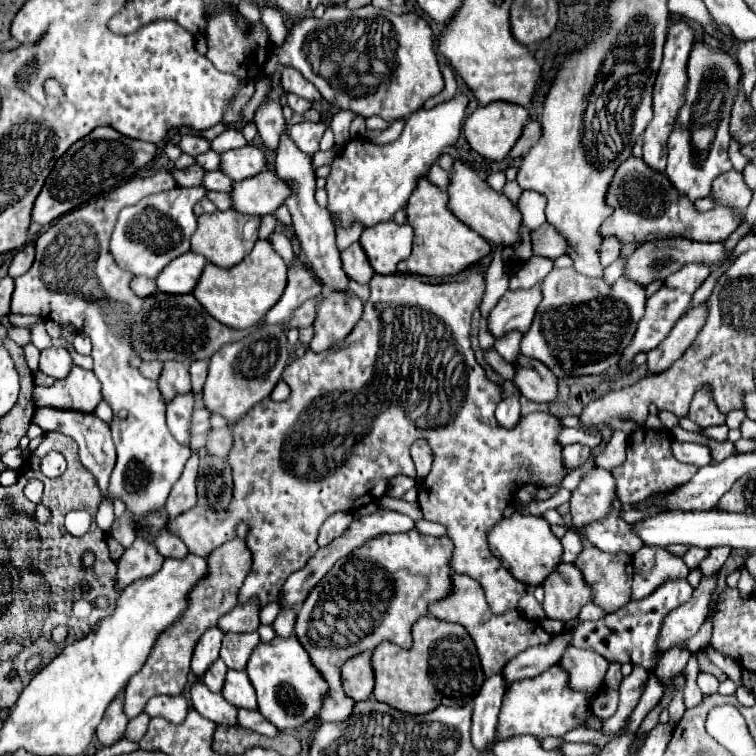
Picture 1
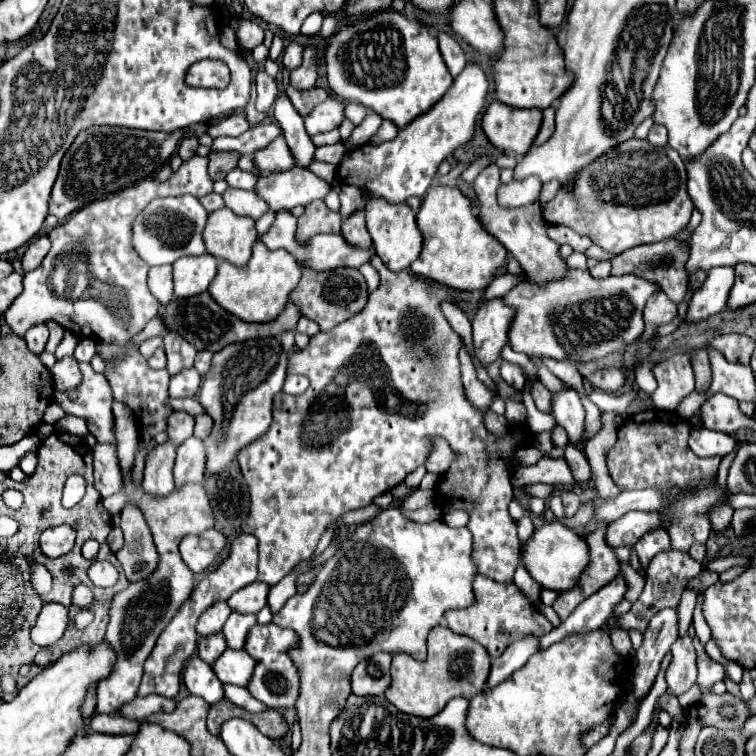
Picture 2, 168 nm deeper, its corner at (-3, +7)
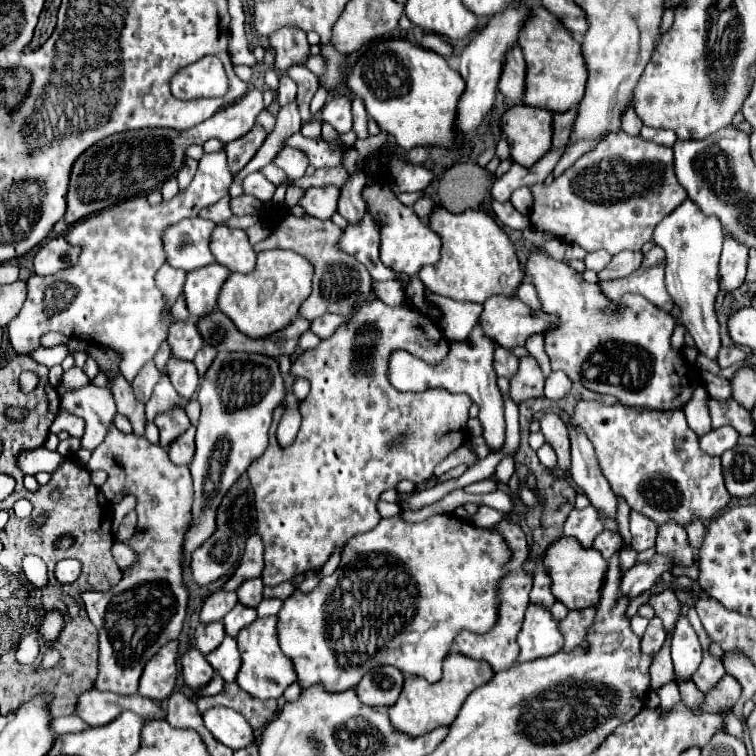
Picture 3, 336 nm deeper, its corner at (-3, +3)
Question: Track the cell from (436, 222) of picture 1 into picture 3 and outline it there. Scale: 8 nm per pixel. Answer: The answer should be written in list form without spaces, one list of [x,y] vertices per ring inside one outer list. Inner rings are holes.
[[[437,207],[429,217],[429,225],[443,241],[439,263],[419,271],[423,285],[431,293],[473,303],[483,303],[493,295],[515,295],[525,273],[519,271],[519,259],[513,243],[493,217],[483,211],[463,211],[455,215]]]

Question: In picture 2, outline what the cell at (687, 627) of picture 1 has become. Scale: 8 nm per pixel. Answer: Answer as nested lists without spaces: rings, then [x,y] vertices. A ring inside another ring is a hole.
[[[661,609],[661,613],[657,613],[651,619],[647,631],[643,633],[643,643],[635,655],[639,663],[633,663],[633,671],[631,671],[629,695],[635,697],[637,707],[649,695],[655,677],[661,669],[661,661],[671,651],[671,645],[677,639],[679,639],[677,609]]]

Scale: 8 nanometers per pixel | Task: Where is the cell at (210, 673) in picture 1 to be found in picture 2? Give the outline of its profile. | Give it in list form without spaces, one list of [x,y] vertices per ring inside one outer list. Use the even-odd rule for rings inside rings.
[[[223,633],[199,639],[199,657],[209,665],[213,665],[223,655],[225,649],[227,649],[227,643],[225,643]]]

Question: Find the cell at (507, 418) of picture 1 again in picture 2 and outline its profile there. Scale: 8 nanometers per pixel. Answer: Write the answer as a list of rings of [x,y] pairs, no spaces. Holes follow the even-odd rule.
[[[503,361],[501,365],[501,377],[515,389],[523,389],[525,387],[525,377],[523,377],[523,371],[519,365],[511,365],[507,361]]]

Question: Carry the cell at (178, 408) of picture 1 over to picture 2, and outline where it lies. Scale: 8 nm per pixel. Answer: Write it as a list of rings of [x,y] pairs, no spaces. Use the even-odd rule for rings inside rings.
[[[185,369],[181,373],[177,373],[175,377],[171,377],[171,385],[169,385],[169,397],[173,399],[187,399],[187,397],[195,397],[201,385],[201,377],[195,369]]]

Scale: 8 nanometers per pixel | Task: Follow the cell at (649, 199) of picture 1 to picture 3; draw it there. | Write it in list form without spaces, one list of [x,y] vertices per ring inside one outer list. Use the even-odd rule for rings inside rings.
[[[625,131],[609,133],[595,149],[579,157],[551,185],[529,185],[533,195],[531,225],[553,233],[565,243],[575,243],[585,251],[605,249],[617,255],[623,249],[639,251],[655,227],[675,207],[687,199],[673,171],[671,147],[631,137]]]

